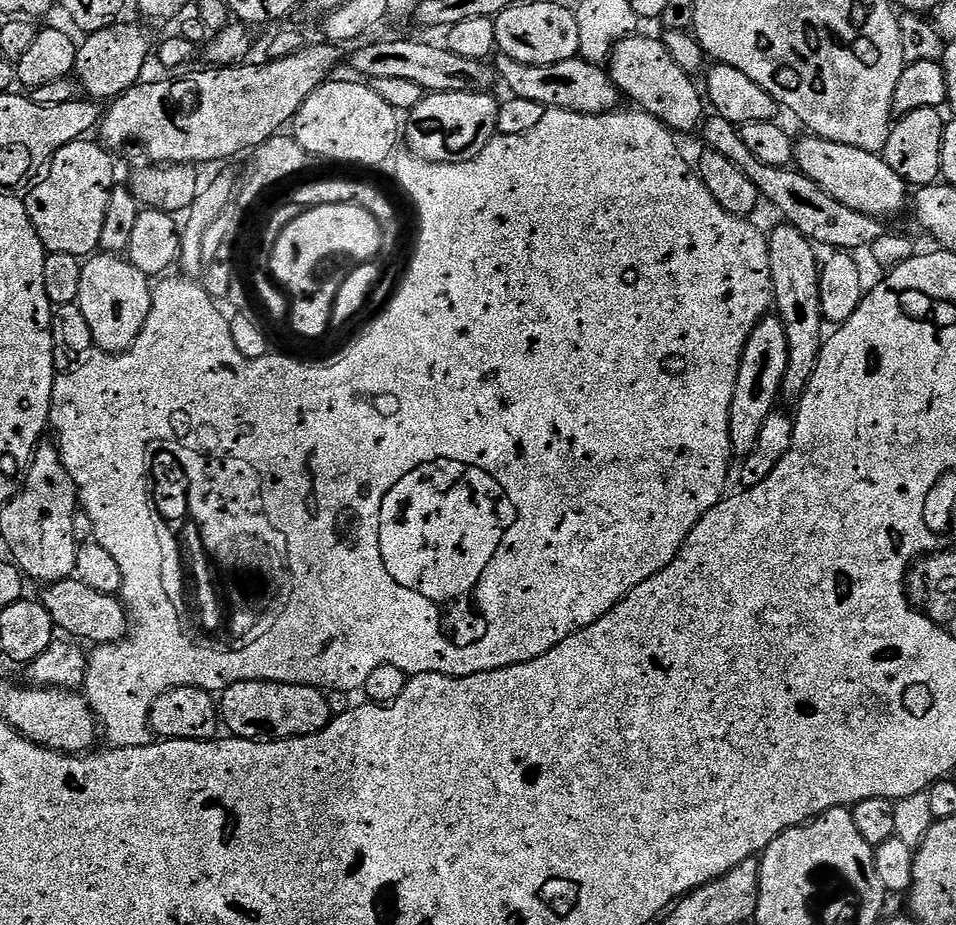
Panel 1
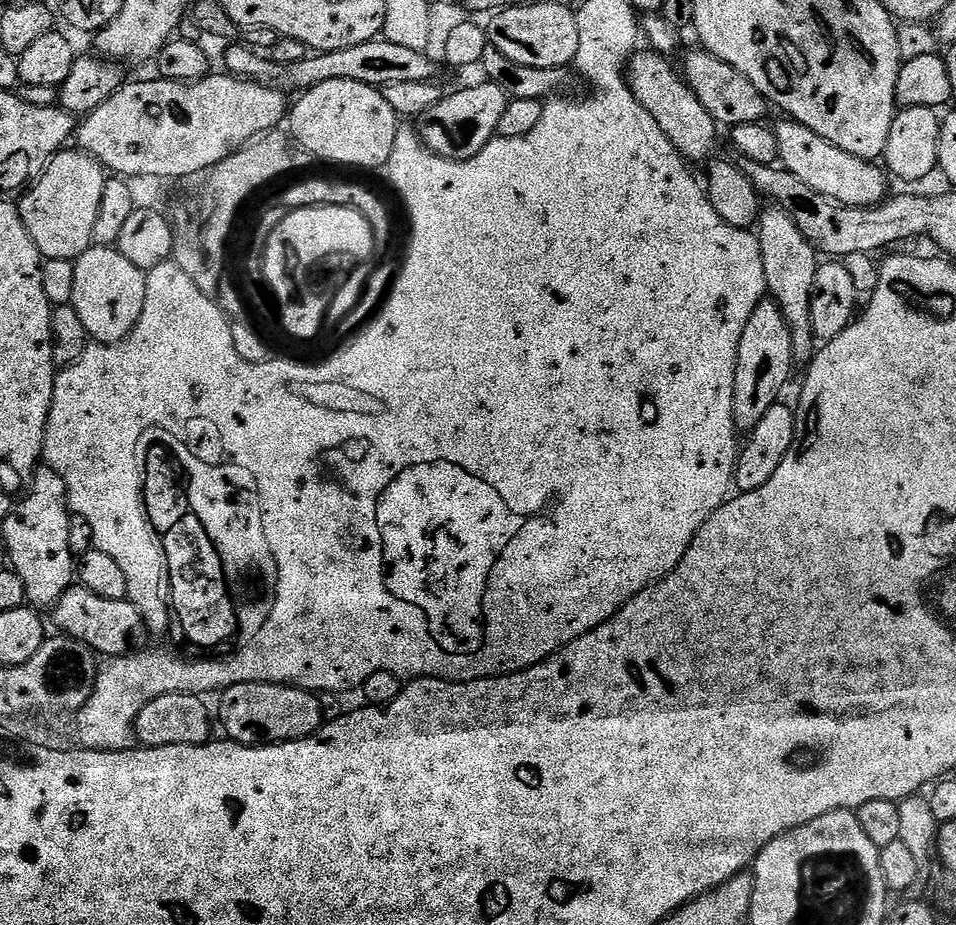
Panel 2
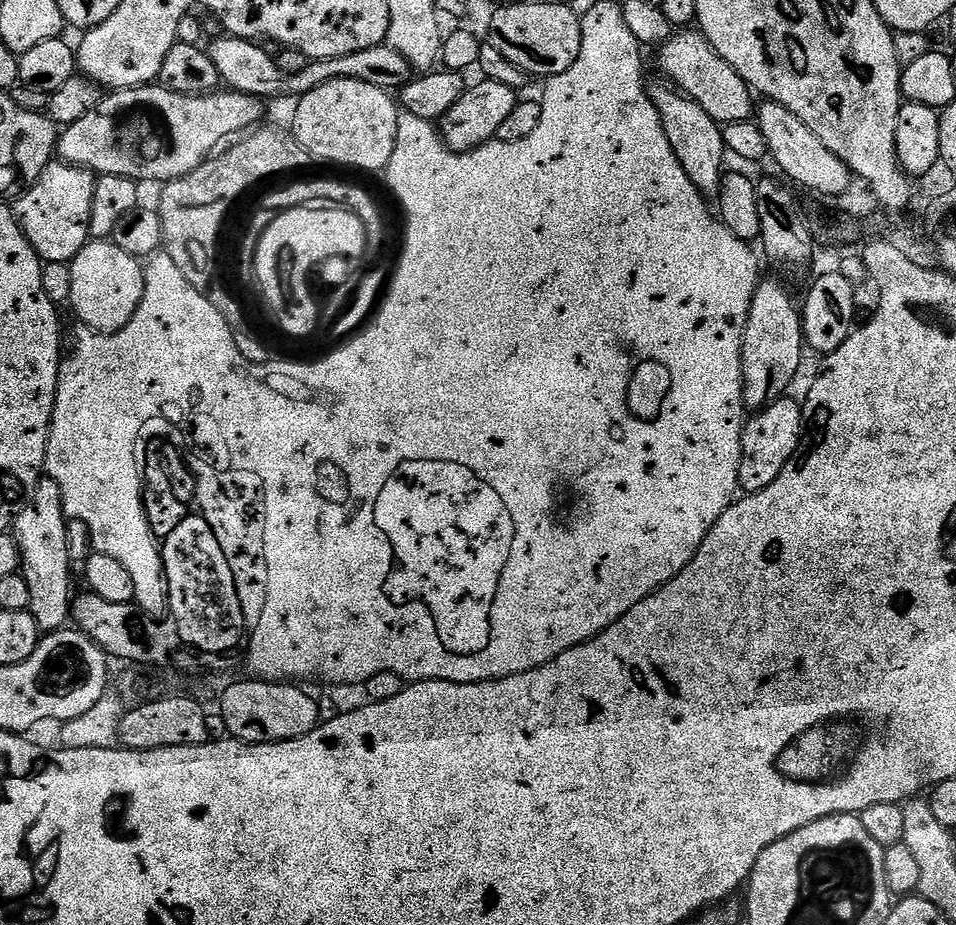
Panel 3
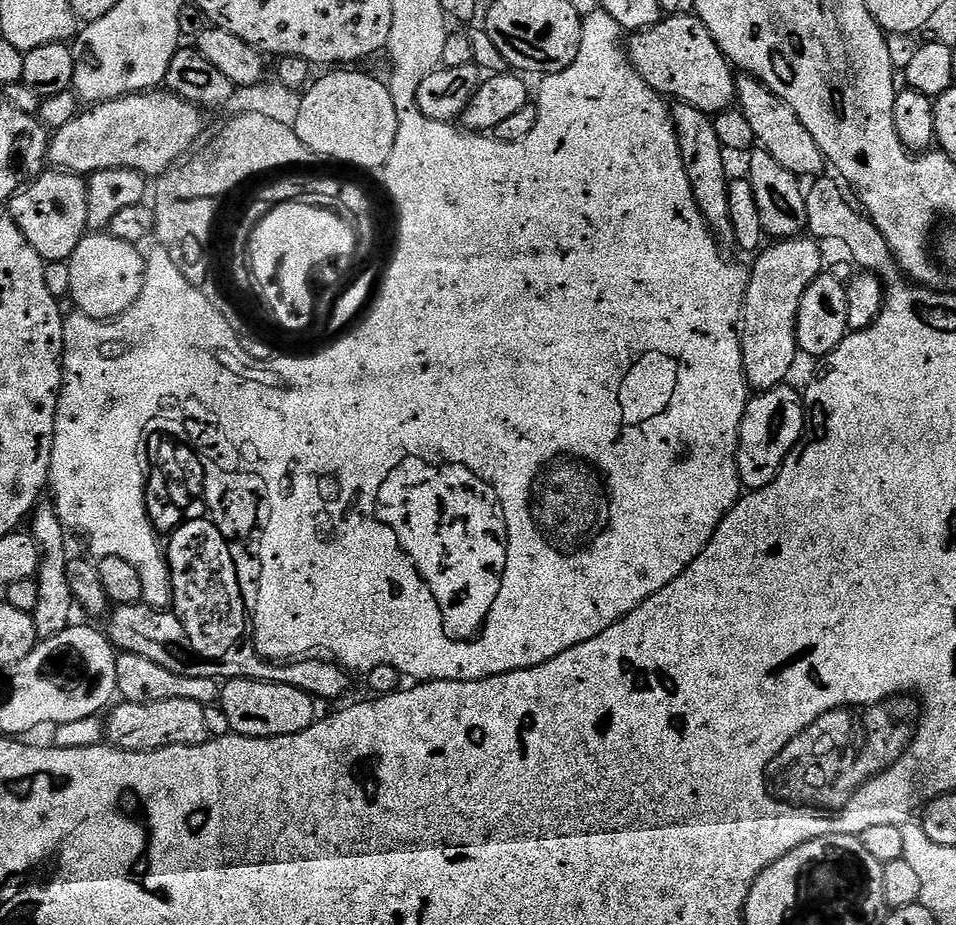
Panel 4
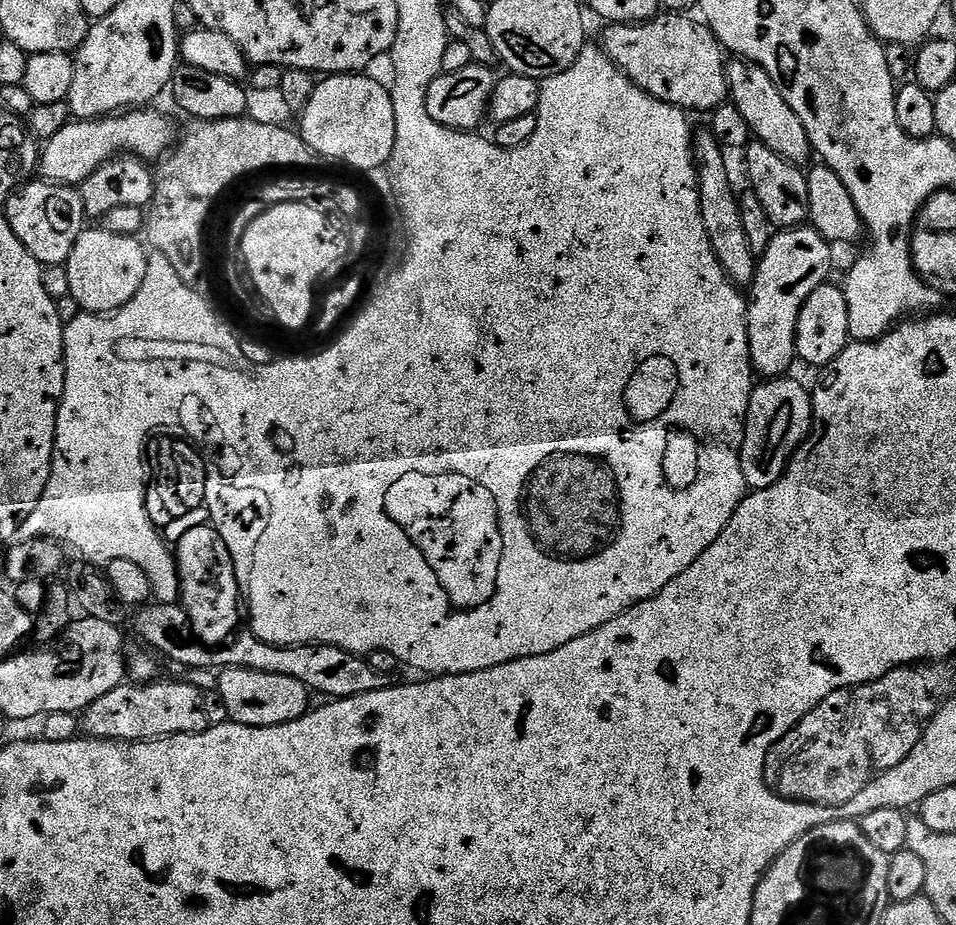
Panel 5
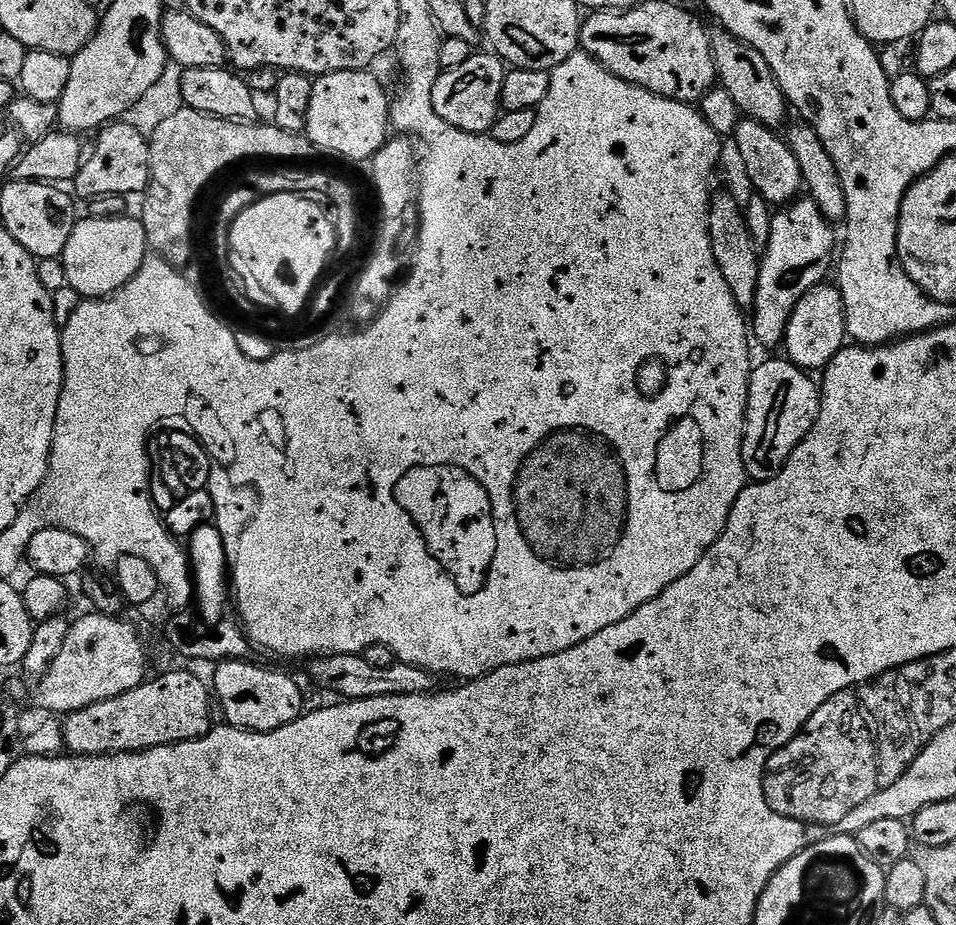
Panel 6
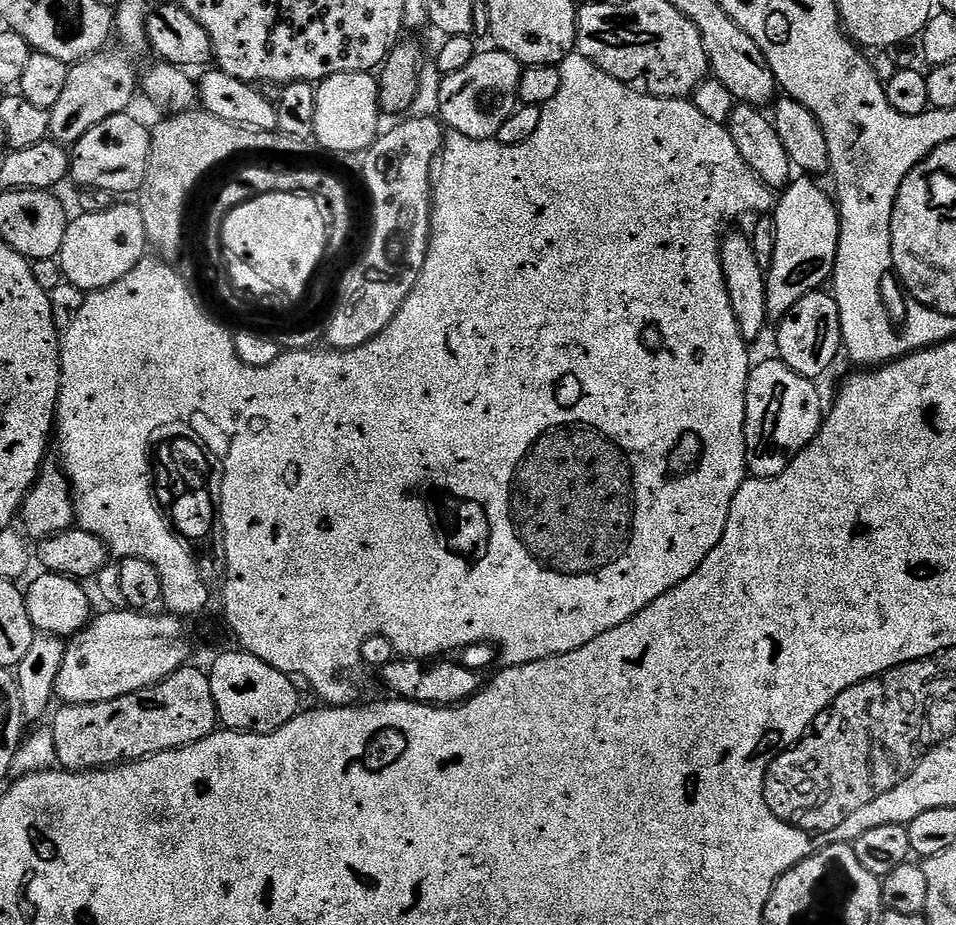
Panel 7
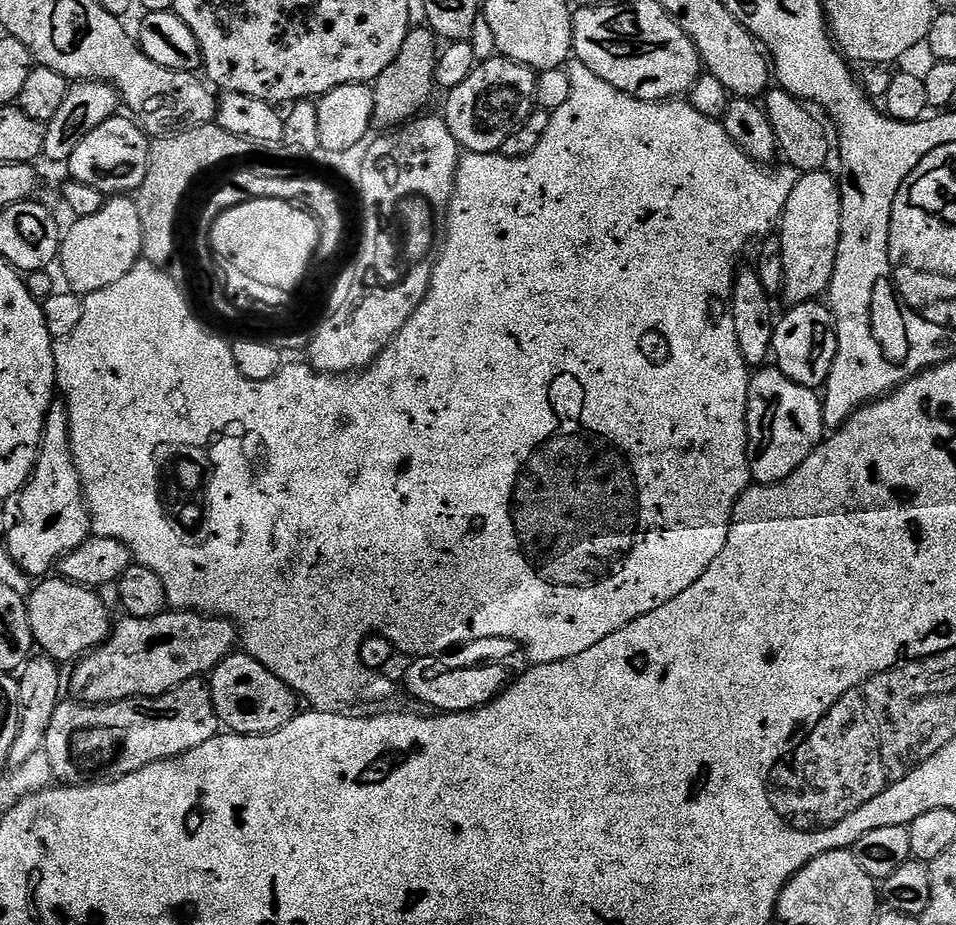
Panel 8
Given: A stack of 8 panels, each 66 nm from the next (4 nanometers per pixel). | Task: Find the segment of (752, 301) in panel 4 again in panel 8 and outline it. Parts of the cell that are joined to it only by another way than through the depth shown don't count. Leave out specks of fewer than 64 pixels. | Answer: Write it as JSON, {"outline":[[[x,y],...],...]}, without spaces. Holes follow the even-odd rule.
{"outline":[[[808,170],[803,174],[797,175],[794,190],[790,190],[790,198],[786,198],[786,206],[783,208],[778,221],[778,235],[780,237],[780,245],[782,246],[782,266],[784,267],[784,290],[783,299],[789,301],[789,305],[807,304],[815,301],[817,298],[823,297],[827,293],[830,282],[834,278],[834,262],[838,258],[838,242],[840,241],[840,231],[842,230],[842,222],[840,221],[840,185],[835,175],[831,176],[828,170]]]}

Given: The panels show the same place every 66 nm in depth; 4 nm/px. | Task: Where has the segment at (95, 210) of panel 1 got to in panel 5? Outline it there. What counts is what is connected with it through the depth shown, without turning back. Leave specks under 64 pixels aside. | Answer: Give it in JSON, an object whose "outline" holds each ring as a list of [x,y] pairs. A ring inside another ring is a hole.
{"outline":[[[25,183],[13,192],[8,203],[3,205],[3,215],[7,216],[10,230],[14,230],[18,242],[22,242],[22,246],[34,254],[41,266],[67,265],[74,250],[74,242],[78,242],[80,233],[86,228],[82,198],[75,187],[66,184],[36,183]]]}

